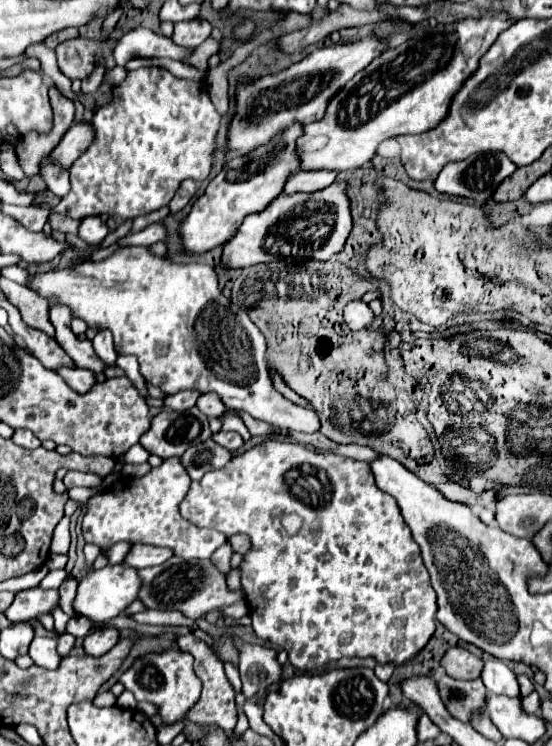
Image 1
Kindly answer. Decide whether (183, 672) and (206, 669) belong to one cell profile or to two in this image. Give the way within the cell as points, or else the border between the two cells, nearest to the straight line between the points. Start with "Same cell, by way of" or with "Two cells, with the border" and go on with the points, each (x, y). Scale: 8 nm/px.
Two cells, with the border (178, 647), (183, 651), (189, 652), (194, 657), (194, 672), (202, 682), (200, 697), (197, 699), (196, 704), (187, 711), (185, 721)

